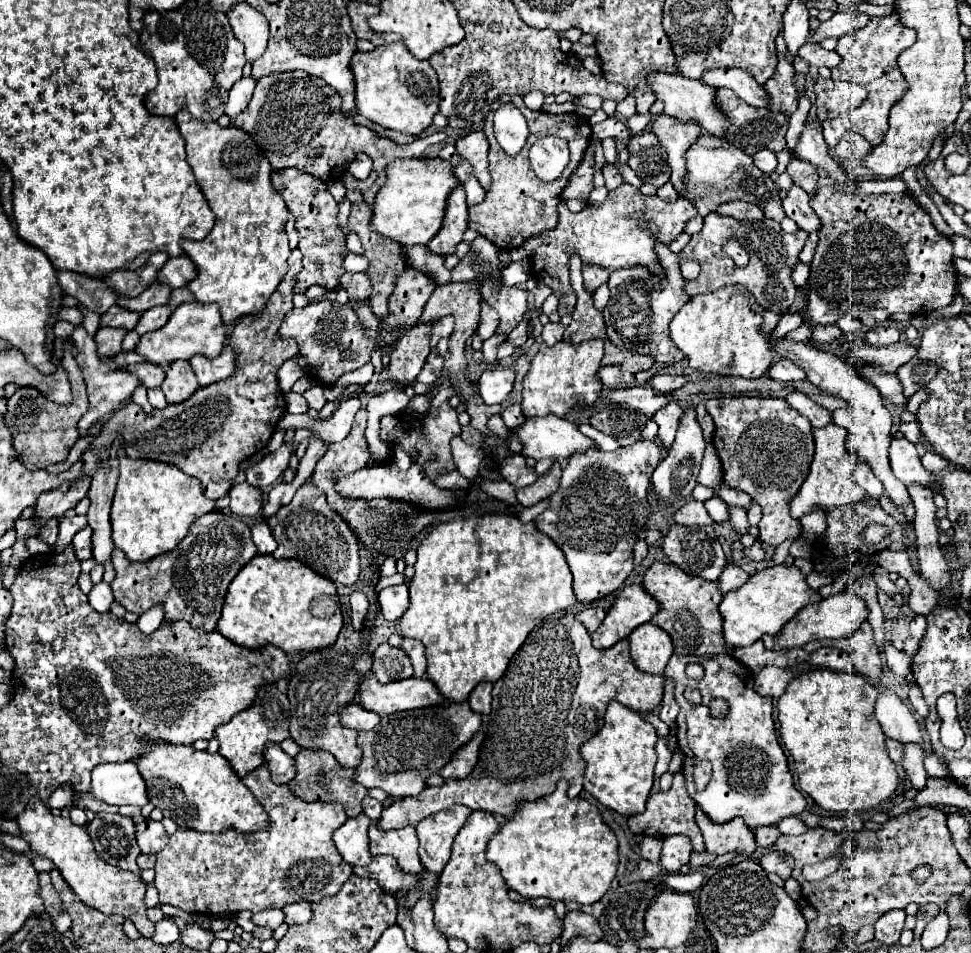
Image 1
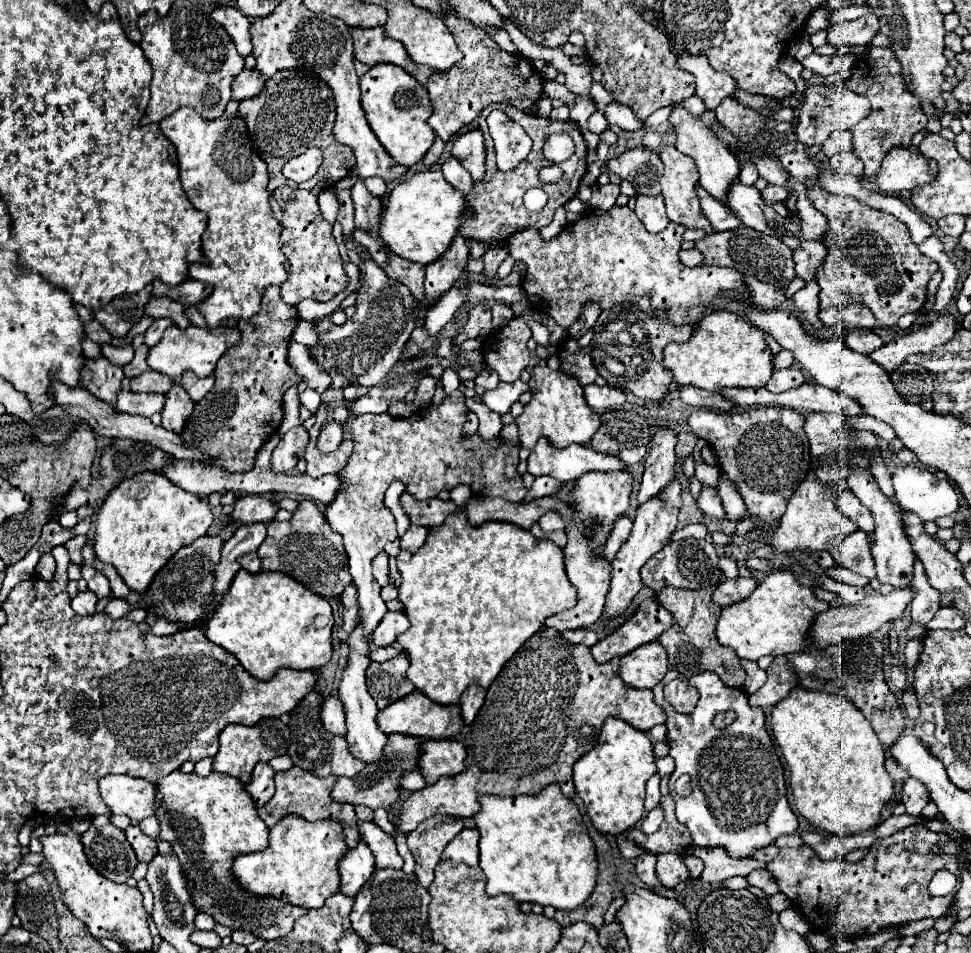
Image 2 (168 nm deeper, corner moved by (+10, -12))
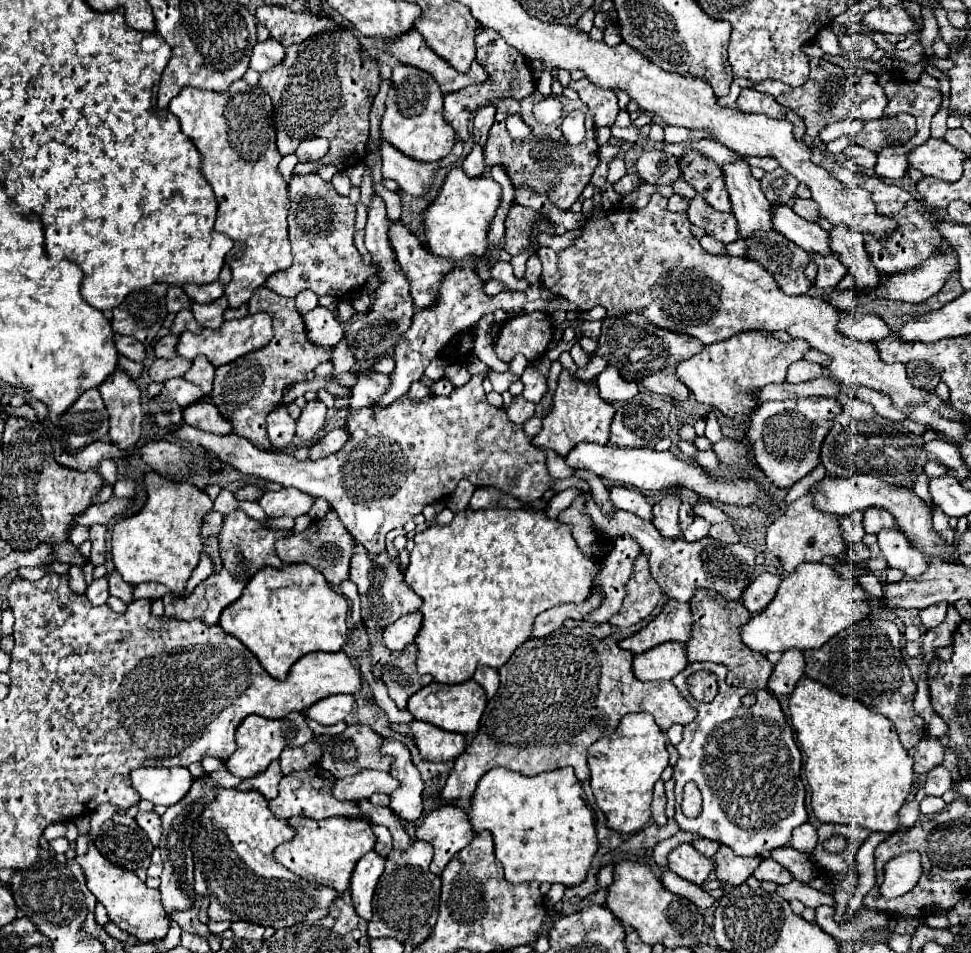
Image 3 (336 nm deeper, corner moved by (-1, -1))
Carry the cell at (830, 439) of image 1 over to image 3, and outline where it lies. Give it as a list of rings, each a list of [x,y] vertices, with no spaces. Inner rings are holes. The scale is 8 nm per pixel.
[[[807,493],[791,503],[783,515],[775,517],[775,521],[767,527],[767,549],[777,555],[783,563],[783,577],[789,575],[799,563],[805,561],[821,561],[827,555],[839,555],[847,547],[841,517],[821,513],[813,505],[813,495]]]

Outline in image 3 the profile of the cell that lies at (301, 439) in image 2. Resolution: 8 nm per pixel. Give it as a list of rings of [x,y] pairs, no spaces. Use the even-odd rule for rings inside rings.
[[[309,401],[297,419],[295,437],[299,437],[303,443],[313,443],[325,425],[325,413],[327,407],[321,401]]]

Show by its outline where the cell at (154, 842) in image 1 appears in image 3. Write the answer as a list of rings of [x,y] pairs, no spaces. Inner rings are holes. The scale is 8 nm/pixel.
[[[149,811],[149,813],[139,813],[135,817],[135,821],[139,823],[139,827],[147,833],[149,841],[159,847],[159,841],[161,841],[161,819],[155,811]]]

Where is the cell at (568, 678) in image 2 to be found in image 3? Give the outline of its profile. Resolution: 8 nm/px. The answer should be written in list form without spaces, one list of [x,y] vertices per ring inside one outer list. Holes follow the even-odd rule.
[[[561,627],[559,631],[553,631],[553,635],[549,637],[527,639],[513,653],[513,657],[499,669],[501,687],[495,693],[495,697],[489,699],[479,723],[479,731],[473,735],[473,741],[465,749],[465,753],[455,761],[439,793],[439,799],[471,799],[479,777],[491,771],[493,767],[505,767],[509,771],[533,777],[543,771],[553,771],[571,765],[575,769],[575,777],[579,781],[587,781],[587,747],[599,741],[601,737],[609,737],[617,729],[623,715],[633,711],[651,713],[655,717],[655,723],[663,731],[669,729],[671,723],[685,725],[695,719],[697,711],[685,699],[681,699],[679,691],[671,681],[639,681],[631,671],[631,663],[633,653],[619,649],[613,637],[597,639],[581,631],[579,627]]]

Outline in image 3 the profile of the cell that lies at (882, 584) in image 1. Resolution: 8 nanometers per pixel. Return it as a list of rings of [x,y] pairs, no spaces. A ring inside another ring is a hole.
[[[857,511],[857,513],[853,513],[853,515],[849,515],[849,517],[843,519],[845,537],[847,537],[847,541],[849,541],[851,545],[857,543],[857,541],[861,541],[861,537],[865,535],[861,521],[863,521],[863,513],[861,513],[861,511]]]

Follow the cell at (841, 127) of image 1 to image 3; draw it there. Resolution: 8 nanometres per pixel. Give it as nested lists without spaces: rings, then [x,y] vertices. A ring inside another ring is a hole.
[[[899,113],[893,117],[881,117],[877,121],[869,121],[869,129],[863,127],[863,131],[857,133],[853,139],[857,145],[877,153],[885,145],[899,145],[909,141],[913,133],[915,133],[915,119],[907,113]]]

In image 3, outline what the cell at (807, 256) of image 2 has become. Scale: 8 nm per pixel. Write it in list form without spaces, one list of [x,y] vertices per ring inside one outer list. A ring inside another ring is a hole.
[[[829,253],[829,257],[811,257],[811,261],[817,265],[817,279],[815,279],[817,287],[823,289],[835,287],[845,273],[845,265],[841,263],[839,253]]]

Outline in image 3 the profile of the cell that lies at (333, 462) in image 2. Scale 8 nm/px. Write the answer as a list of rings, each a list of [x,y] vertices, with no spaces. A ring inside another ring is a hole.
[[[335,427],[335,429],[331,429],[323,439],[319,439],[319,441],[311,447],[311,459],[313,459],[313,461],[319,461],[319,459],[323,459],[323,457],[329,457],[331,453],[339,451],[347,441],[349,441],[347,429]]]

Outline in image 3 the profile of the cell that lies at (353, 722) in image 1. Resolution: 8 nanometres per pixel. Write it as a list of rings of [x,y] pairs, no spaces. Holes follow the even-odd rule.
[[[331,695],[307,709],[307,715],[321,725],[335,725],[343,721],[353,707],[353,695]]]

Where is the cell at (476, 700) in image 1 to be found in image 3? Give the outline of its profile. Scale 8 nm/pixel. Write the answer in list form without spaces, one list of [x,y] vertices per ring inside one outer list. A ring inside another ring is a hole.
[[[481,667],[477,669],[477,673],[473,675],[473,679],[485,689],[487,693],[487,699],[493,697],[493,693],[497,693],[499,689],[499,677],[497,677],[497,669],[491,669],[491,667]]]

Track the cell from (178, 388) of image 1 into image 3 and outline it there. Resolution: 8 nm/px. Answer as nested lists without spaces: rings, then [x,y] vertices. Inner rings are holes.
[[[207,397],[205,401],[197,401],[197,405],[183,407],[183,421],[207,433],[215,433],[215,435],[231,433],[231,423],[219,415],[217,407]]]

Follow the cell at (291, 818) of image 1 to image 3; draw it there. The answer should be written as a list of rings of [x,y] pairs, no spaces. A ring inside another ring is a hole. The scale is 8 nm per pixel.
[[[293,817],[289,825],[295,829],[295,837],[273,851],[273,857],[279,865],[293,871],[301,879],[311,883],[329,885],[337,893],[349,889],[351,873],[355,863],[373,849],[375,835],[367,821],[351,819],[351,817],[329,817],[329,819],[307,819],[307,817]]]

